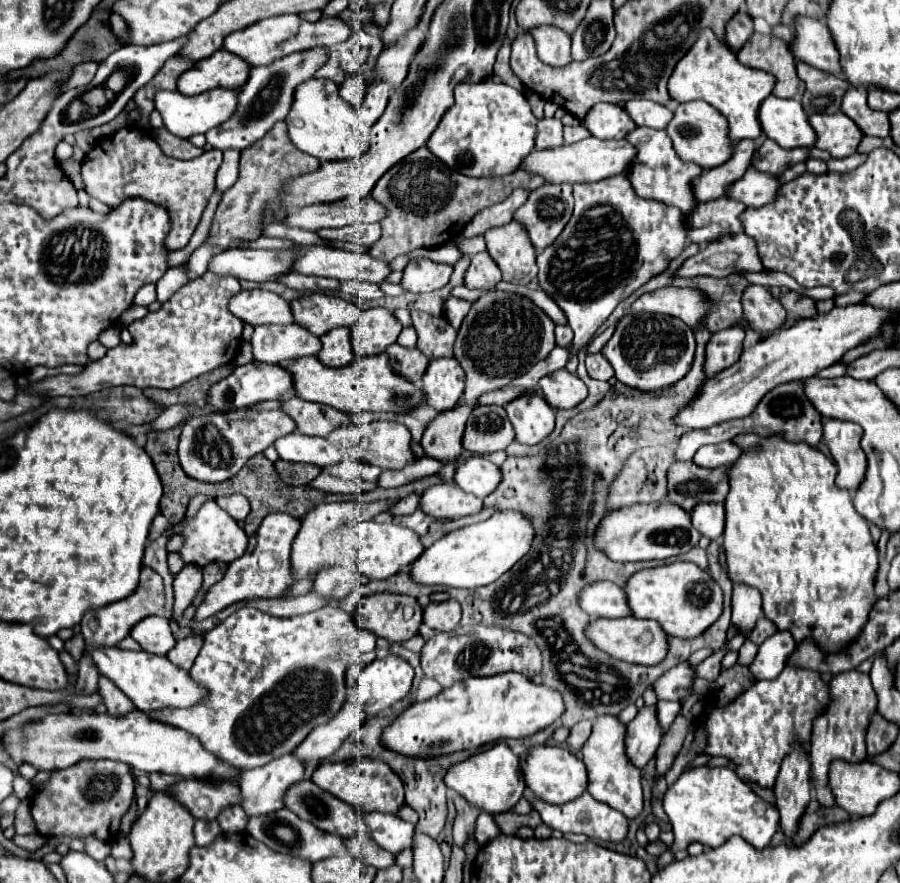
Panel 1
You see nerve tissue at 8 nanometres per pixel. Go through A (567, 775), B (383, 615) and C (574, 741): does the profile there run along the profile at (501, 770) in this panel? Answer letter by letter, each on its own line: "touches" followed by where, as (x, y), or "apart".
A: touches (522, 772)
B: apart
C: apart

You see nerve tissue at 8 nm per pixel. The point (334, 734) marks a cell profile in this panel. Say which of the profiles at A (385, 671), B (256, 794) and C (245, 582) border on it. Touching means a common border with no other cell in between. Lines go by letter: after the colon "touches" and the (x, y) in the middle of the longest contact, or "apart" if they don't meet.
A: touches (359, 708)
B: touches (298, 757)
C: apart

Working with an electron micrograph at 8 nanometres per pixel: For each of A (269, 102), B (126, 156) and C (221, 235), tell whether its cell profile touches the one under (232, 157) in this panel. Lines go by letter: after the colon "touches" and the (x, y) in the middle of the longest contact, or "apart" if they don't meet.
A: touches (231, 147)
B: touches (218, 169)
C: touches (238, 173)

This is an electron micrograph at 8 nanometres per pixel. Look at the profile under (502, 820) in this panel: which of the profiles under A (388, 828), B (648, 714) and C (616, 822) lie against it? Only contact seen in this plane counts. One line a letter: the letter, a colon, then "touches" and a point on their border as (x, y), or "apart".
A: apart
B: apart
C: touches (538, 814)

